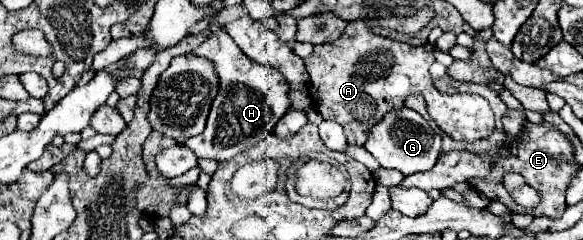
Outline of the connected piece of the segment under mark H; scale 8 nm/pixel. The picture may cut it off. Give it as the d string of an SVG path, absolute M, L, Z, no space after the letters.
M215 16L209 20L207 40L199 44L193 54L203 54L213 62L215 74L219 76L219 92L211 102L205 130L195 138L185 140L183 146L187 146L199 158L213 158L217 162L231 160L273 132L279 118L291 108L291 84L279 70L247 58L233 38L223 30L223 26L215 22Z

